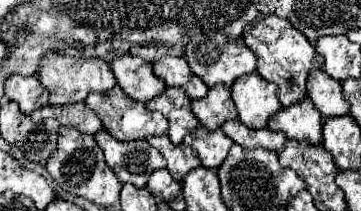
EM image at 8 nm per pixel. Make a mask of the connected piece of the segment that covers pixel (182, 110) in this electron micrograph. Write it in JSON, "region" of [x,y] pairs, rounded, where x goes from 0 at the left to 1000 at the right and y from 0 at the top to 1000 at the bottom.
{"region":[[[460,412],[460,431],[443,460],[427,460],[421,479],[410,479],[404,507],[421,526],[443,526],[465,564],[465,583],[471,583],[465,649],[482,687],[499,687],[504,659],[532,611],[548,602],[548,573],[526,507],[526,469],[510,450],[504,422]]]}

